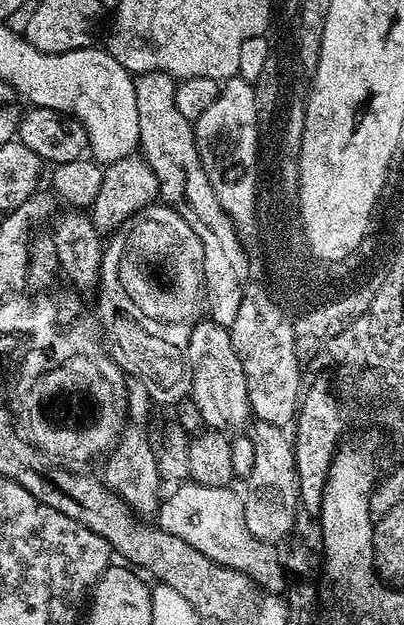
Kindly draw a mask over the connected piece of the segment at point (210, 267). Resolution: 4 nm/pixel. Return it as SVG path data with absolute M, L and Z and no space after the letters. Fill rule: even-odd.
M148 72L135 79L136 114L140 114L138 143L146 165L158 179L161 203L176 210L176 214L180 214L180 218L184 218L184 222L188 222L188 226L196 230L196 238L200 238L206 279L205 307L208 309L209 319L216 321L222 328L229 329L230 324L236 322L242 289L246 287L250 275L249 263L246 261L247 249L242 248L243 237L212 190L194 141L192 121L184 118L180 110L176 110L175 83L175 78L164 72Z

